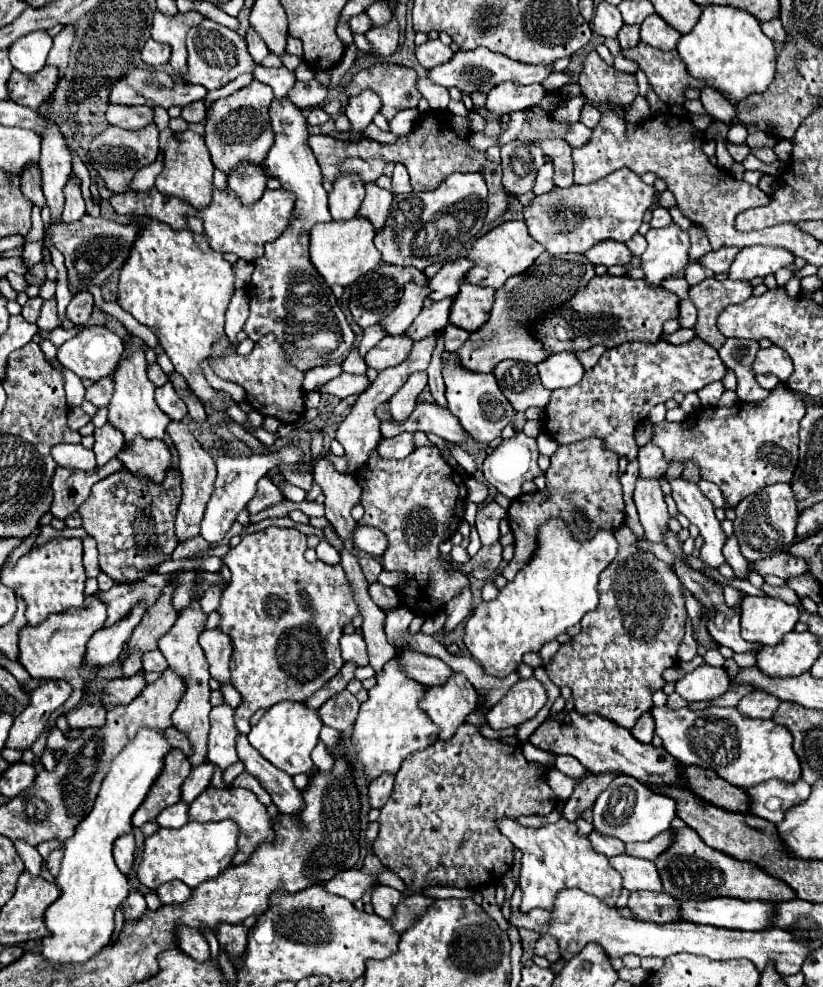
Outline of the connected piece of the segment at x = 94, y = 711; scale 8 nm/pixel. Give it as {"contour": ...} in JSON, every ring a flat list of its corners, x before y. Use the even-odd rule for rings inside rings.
{"contour":[[83,705,67,713,67,723,71,729,99,729,105,723,105,709,97,705]]}

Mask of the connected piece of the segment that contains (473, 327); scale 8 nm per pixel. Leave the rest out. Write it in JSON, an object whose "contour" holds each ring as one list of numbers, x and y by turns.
{"contour":[[463,283,459,295,451,305,449,321,469,333,481,329,491,313,493,295,495,295,495,289]]}

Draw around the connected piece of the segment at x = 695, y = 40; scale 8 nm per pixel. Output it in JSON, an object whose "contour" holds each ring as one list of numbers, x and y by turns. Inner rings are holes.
{"contour":[[729,5,703,7,697,25,687,35,681,35,677,51,691,77,707,81,733,105,749,93,763,93,775,75,773,41,761,31,759,21,751,13]]}

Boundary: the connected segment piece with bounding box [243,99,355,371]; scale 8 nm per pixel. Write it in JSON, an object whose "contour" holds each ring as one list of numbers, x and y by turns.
{"contour":[[281,99,281,101,273,101,271,103,271,121,273,121,273,129,275,129,275,145,271,147,267,159,265,159,265,167,267,171,281,181,283,189,295,193,297,201,295,201,295,211,293,211,293,217,291,217,291,223,287,225,287,229,283,231,283,235,273,241,273,243,267,243,265,245,265,255,259,257,259,261,255,261,255,271,253,271,253,277,251,277,251,287,249,287,249,297,251,297,251,315,247,319,247,323,243,325,243,331,247,333,249,339,253,341,259,341,261,337,273,333,277,337,277,341,287,349,287,347,293,347,293,343,297,339,305,339,305,337,311,337,313,333,319,331,319,327,327,327,323,323,331,323,331,333,337,335,337,343,333,349,287,349,287,359,291,365,295,365,299,371,309,371,317,365,327,365,329,361,333,359,341,359,343,353,347,353,353,345,353,331,351,331,351,325,347,323,343,311,339,309,337,305,337,299,335,295,331,293,329,285,315,273,315,267,311,265,309,261,309,231,315,223,329,223,331,221,331,215,329,215,329,205,327,205,327,191,323,189,321,185,321,171,319,171,319,165,317,165,317,159,315,155,311,153,311,149,307,147,307,137,309,137,309,131,307,131,307,121,305,117,301,115,301,111,287,99]]}

